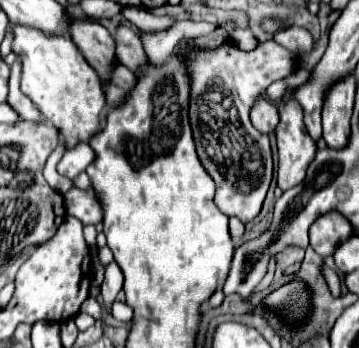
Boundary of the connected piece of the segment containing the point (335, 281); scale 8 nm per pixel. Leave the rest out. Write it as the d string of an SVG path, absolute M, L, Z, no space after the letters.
M323 264L323 270L321 270L321 272L323 272L323 278L325 278L325 282L327 282L331 294L333 294L335 298L339 298L339 296L341 296L341 284L339 284L339 278L337 278L335 270L331 270L329 266Z

